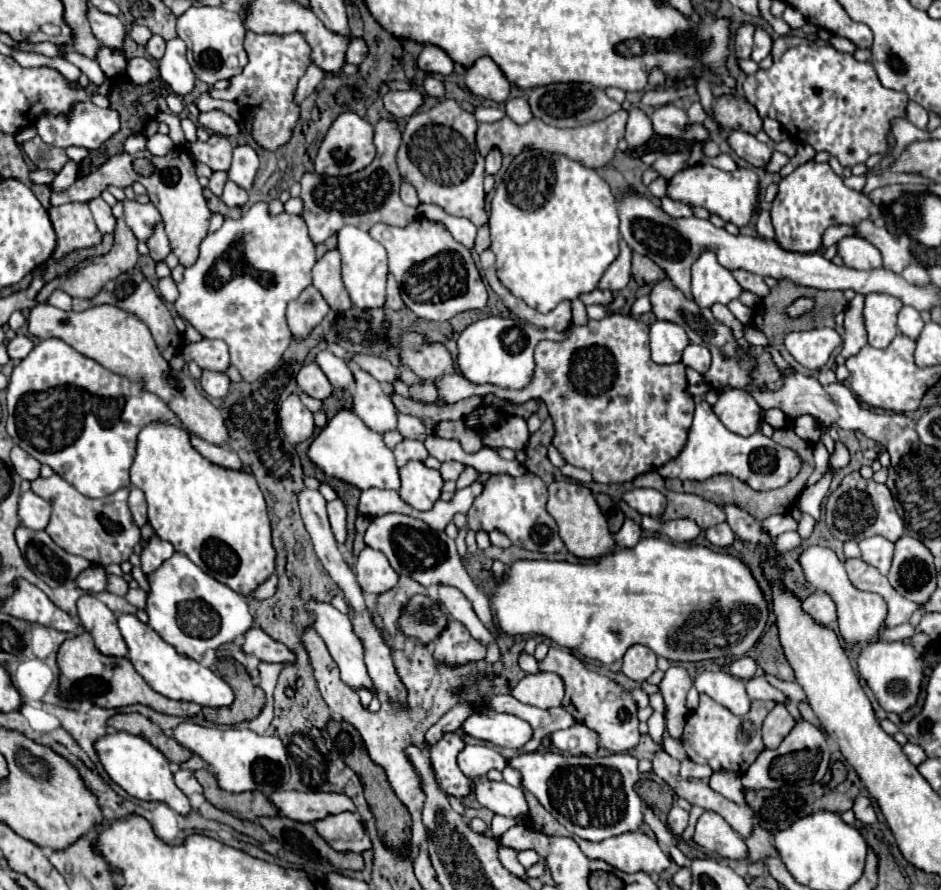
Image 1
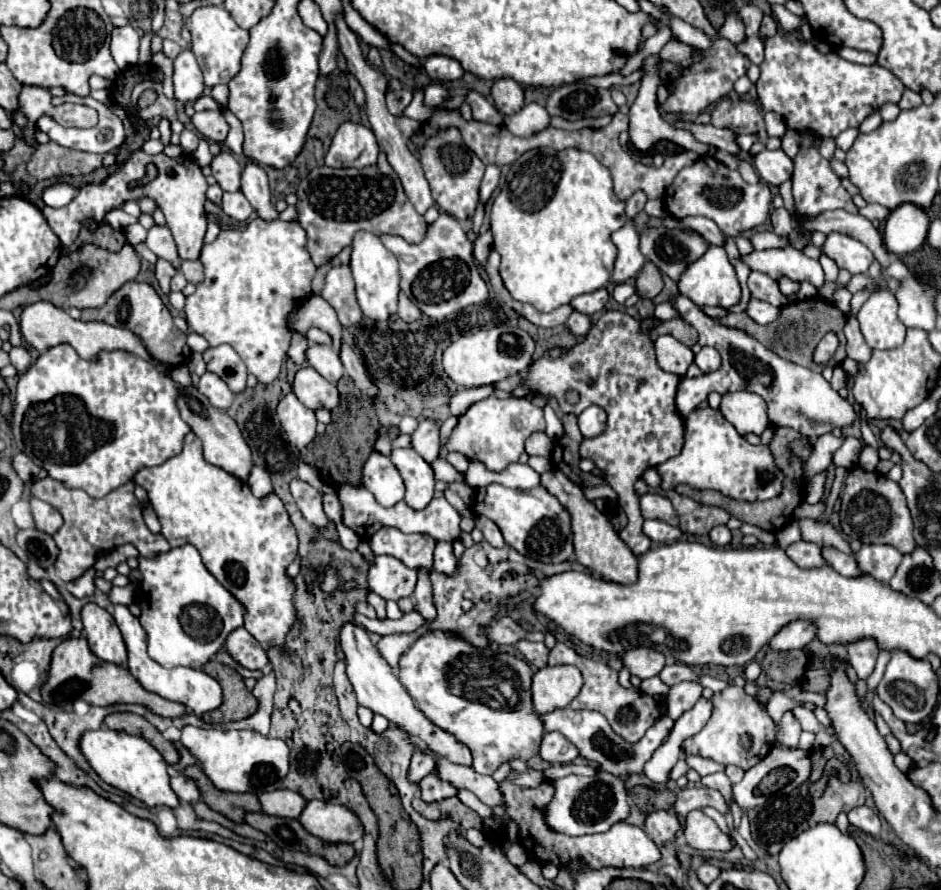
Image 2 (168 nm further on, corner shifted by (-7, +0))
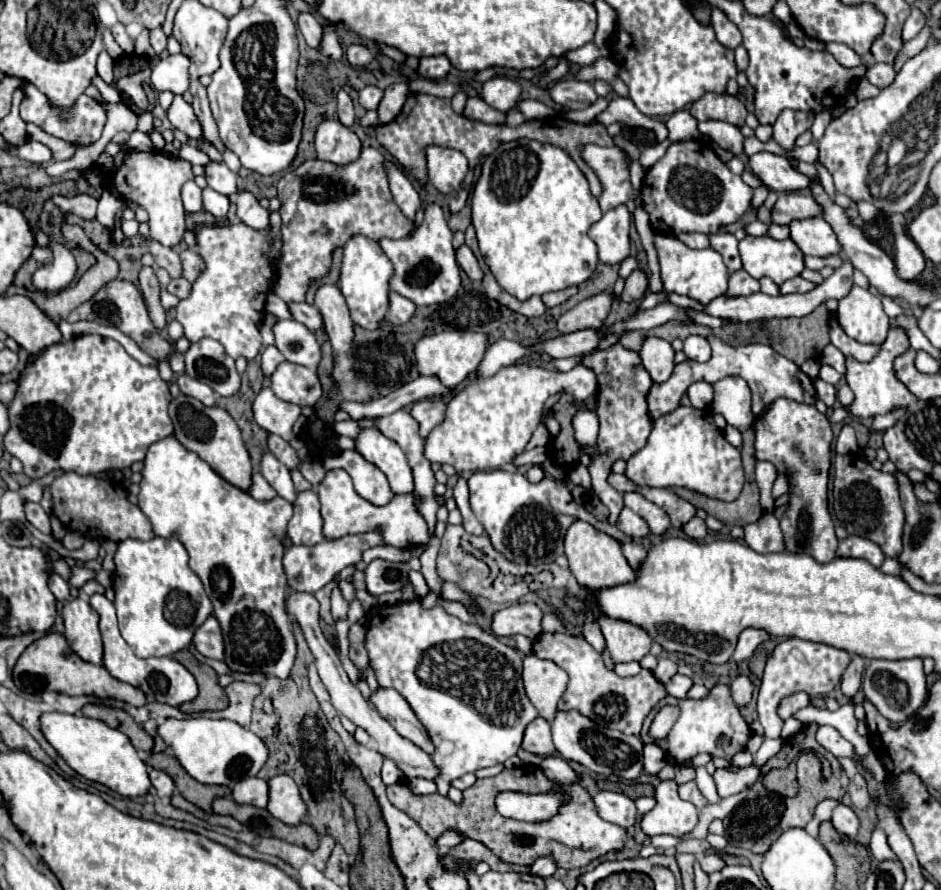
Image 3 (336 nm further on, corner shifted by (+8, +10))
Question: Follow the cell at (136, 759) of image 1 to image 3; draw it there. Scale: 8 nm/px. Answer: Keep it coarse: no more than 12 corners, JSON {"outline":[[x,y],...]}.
{"outline":[[44,714],[72,770],[128,798],[148,766],[126,734],[82,714]]}

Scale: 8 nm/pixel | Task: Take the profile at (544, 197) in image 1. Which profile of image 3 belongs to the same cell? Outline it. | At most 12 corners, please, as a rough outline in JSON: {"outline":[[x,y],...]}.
{"outline":[[500,144],[472,192],[496,282],[588,280],[598,200],[566,150]]}

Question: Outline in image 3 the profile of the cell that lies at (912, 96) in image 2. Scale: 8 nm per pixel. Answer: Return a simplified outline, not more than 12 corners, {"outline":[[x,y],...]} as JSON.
{"outline":[[868,64],[866,78],[888,88],[896,72],[890,64]]}

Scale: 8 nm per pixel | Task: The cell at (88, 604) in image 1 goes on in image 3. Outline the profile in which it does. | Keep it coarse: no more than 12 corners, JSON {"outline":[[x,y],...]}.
{"outline":[[82,598],[62,610],[66,640],[92,664],[102,664],[98,612]]}

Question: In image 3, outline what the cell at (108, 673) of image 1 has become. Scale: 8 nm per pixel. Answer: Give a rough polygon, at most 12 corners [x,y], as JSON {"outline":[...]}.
{"outline":[[64,634],[34,640],[12,676],[26,694],[94,694],[144,706],[146,694],[82,660]]}

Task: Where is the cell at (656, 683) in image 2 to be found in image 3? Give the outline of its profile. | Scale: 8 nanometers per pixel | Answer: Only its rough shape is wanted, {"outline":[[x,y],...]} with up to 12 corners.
{"outline":[[638,662],[616,664],[614,672],[622,678],[636,676]]}

